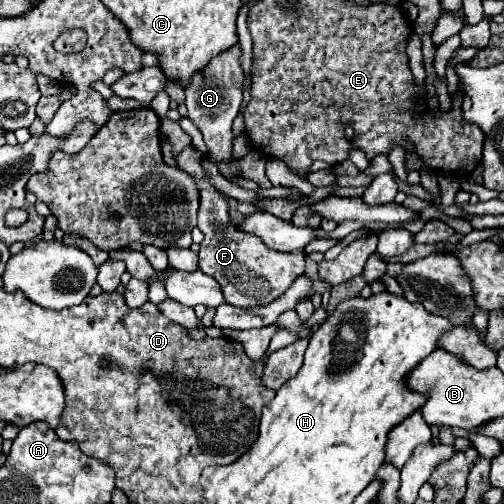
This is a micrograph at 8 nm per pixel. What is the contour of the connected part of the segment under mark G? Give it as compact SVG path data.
M236 44L230 50L226 50L224 54L212 58L212 62L204 68L204 72L194 74L190 86L186 88L188 118L202 132L204 144L210 152L210 162L218 166L218 172L226 180L242 178L240 168L230 164L234 160L234 156L232 156L232 140L234 140L232 122L242 104L242 82L244 82L244 74L240 68L240 46Z

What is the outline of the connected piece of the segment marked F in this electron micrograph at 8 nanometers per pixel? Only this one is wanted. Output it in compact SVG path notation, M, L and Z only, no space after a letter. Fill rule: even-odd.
M186 146L178 156L176 164L180 170L192 176L196 188L200 192L200 210L198 210L198 228L204 232L204 240L200 244L200 270L210 274L222 286L224 298L232 306L252 308L266 306L276 300L280 294L292 286L292 282L304 272L304 252L276 252L270 250L260 238L254 234L244 234L232 224L230 208L226 198L214 188L206 170L202 168L202 152L196 146Z

